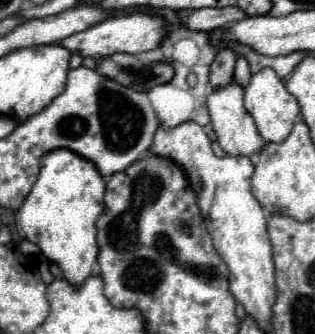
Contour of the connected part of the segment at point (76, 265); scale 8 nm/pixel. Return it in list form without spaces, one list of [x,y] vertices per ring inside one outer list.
[[[52,150],[40,160],[40,176],[16,212],[16,228],[20,238],[40,246],[42,254],[58,264],[62,278],[80,286],[92,272],[98,256],[96,220],[104,210],[104,178],[92,162],[70,150]]]

